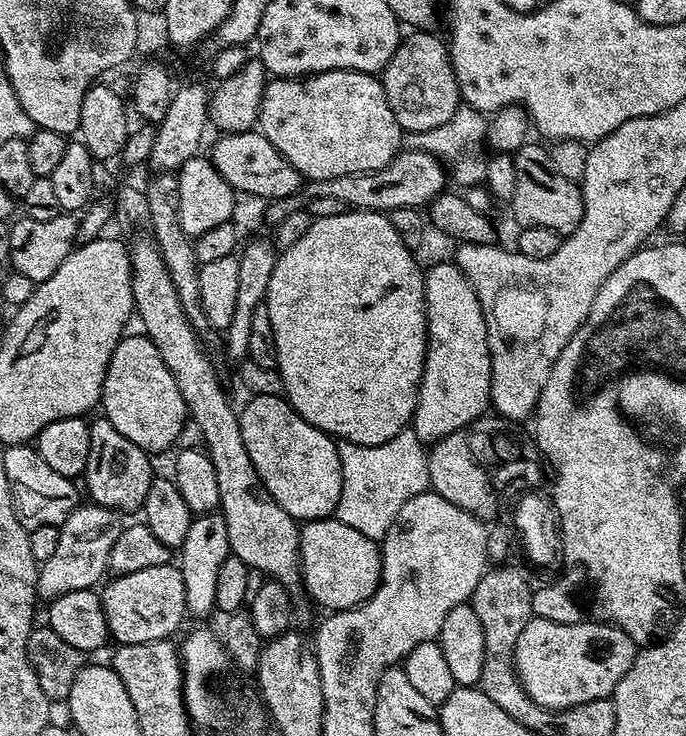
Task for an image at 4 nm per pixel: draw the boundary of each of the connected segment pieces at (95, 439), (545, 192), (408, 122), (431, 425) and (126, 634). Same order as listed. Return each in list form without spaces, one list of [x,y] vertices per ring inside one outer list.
[[[106,418],[92,420],[90,430],[90,454],[86,458],[82,483],[88,487],[91,503],[104,504],[121,514],[143,509],[146,490],[150,490],[154,479],[149,453],[144,452],[126,434],[118,434]]]
[[[527,142],[514,153],[518,182],[514,185],[514,198],[510,201],[512,216],[517,220],[517,225],[525,228],[546,226],[561,234],[573,232],[582,222],[584,193],[577,181],[564,178],[549,166],[549,153],[543,148],[545,145],[540,144]]]
[[[416,30],[410,34],[401,39],[398,50],[380,74],[395,120],[405,133],[428,131],[446,124],[462,102],[447,43],[428,30]]]
[[[451,259],[424,272],[424,302],[428,306],[428,349],[410,427],[425,445],[431,446],[437,440],[446,438],[446,434],[467,428],[489,411],[492,402],[492,355],[488,349],[488,323],[482,314],[478,294],[474,286],[470,286],[463,270]]]
[[[175,563],[146,566],[146,570],[134,570],[112,579],[116,580],[109,579],[103,585],[105,588],[100,596],[100,605],[104,608],[109,637],[116,640],[117,645],[145,644],[175,637],[175,632],[186,617],[184,583]]]

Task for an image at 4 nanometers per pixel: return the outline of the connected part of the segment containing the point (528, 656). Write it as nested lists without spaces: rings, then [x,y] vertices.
[[[535,618],[526,622],[522,632],[518,634],[512,661],[516,663],[516,679],[526,690],[526,694],[534,698],[534,702],[538,702],[538,706],[561,712],[564,708],[582,706],[582,702],[607,700],[611,697],[618,682],[622,682],[626,670],[630,670],[630,666],[635,662],[638,648],[621,628],[611,622],[603,623],[559,624]]]

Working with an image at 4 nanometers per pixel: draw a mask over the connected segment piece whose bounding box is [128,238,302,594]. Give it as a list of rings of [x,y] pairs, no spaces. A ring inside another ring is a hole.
[[[151,238],[131,241],[128,244],[128,257],[132,271],[132,303],[135,315],[140,316],[143,335],[162,354],[166,370],[174,374],[178,390],[184,399],[187,415],[198,422],[204,439],[202,448],[210,462],[214,462],[214,475],[218,478],[218,509],[226,522],[226,538],[231,555],[242,558],[253,573],[261,572],[261,577],[278,581],[292,594],[302,588],[300,574],[300,530],[301,525],[266,490],[250,454],[246,454],[246,442],[242,442],[242,430],[237,409],[232,409],[226,393],[220,389],[220,378],[210,357],[200,345],[197,329],[192,327],[178,300],[178,290],[170,280],[170,270],[162,258],[160,248]]]

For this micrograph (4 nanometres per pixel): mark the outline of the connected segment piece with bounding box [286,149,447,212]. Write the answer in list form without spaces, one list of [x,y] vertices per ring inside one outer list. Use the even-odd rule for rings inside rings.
[[[405,149],[398,152],[382,170],[307,181],[301,187],[300,193],[292,193],[286,198],[286,208],[288,212],[299,212],[307,201],[314,198],[341,199],[345,206],[359,211],[389,212],[396,208],[420,208],[431,203],[445,191],[446,174],[441,165],[443,166],[441,159],[433,154]]]

